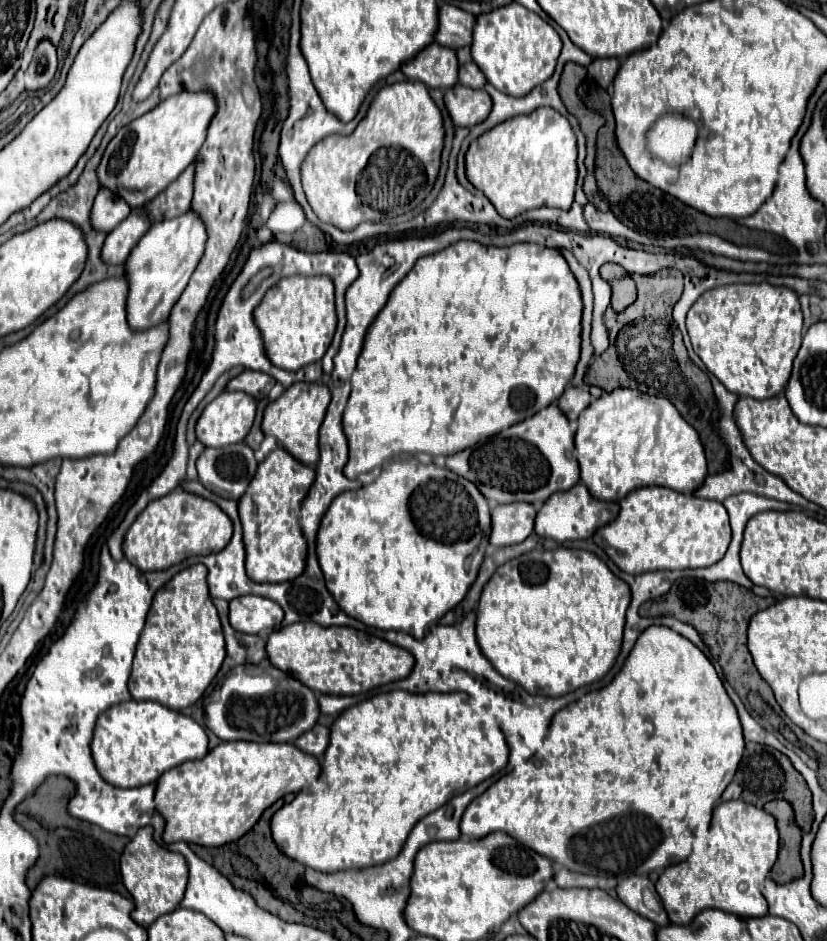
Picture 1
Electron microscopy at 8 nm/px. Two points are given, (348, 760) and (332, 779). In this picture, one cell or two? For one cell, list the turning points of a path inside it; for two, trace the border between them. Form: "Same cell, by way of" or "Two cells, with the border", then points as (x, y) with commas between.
Same cell, by way of (339, 775)

